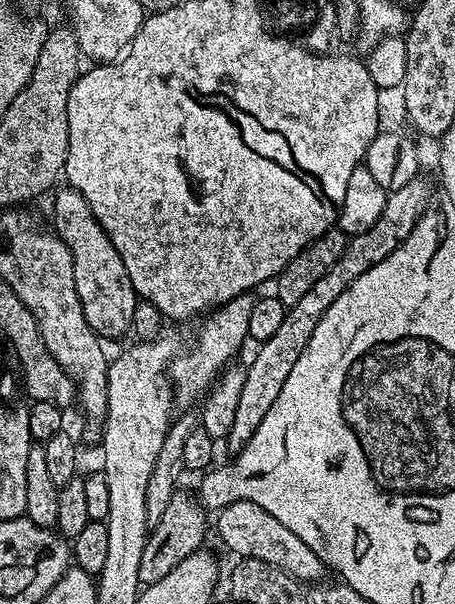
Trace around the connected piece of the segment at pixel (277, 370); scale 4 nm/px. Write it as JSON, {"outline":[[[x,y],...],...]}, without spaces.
{"outline":[[[419,175],[411,179],[411,183],[406,183],[399,187],[399,191],[389,194],[387,203],[383,207],[383,215],[379,215],[379,220],[375,222],[375,227],[371,231],[363,231],[359,235],[350,237],[339,263],[323,275],[323,279],[315,282],[315,287],[299,299],[299,303],[288,306],[285,311],[283,323],[279,326],[279,331],[271,335],[271,339],[260,342],[256,346],[257,354],[253,357],[253,362],[247,365],[245,369],[245,378],[243,379],[243,392],[239,398],[235,410],[235,420],[227,438],[227,444],[233,448],[233,451],[240,450],[245,442],[259,431],[259,423],[267,416],[267,411],[275,407],[275,399],[279,399],[279,391],[283,391],[283,383],[287,383],[287,375],[291,375],[291,367],[295,367],[295,362],[299,360],[299,355],[303,355],[303,347],[311,343],[311,335],[315,335],[315,327],[319,327],[319,319],[327,315],[327,307],[363,275],[363,271],[371,271],[375,263],[383,263],[391,251],[395,251],[411,235],[415,223],[419,220],[426,209],[430,208],[429,201],[429,181],[425,175]]]}

